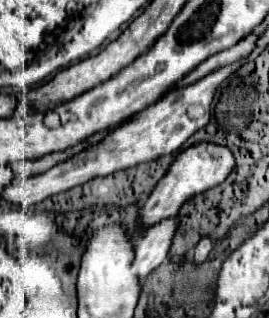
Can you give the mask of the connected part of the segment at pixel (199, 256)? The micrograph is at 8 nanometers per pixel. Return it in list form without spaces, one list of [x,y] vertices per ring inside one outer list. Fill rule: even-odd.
[[[200,240],[200,244],[196,246],[196,252],[194,252],[194,264],[202,264],[208,258],[210,250],[212,250],[212,242],[210,240]]]

